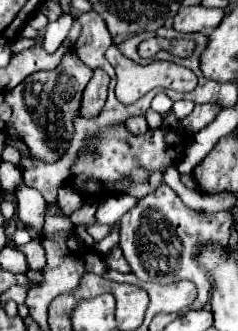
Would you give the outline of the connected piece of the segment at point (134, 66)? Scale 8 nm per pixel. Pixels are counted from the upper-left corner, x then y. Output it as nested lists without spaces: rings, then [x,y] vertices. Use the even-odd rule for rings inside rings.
[[[111,46],[107,50],[107,60],[113,68],[117,68],[117,86],[115,86],[115,94],[119,98],[119,102],[123,104],[133,104],[137,102],[141,96],[145,96],[149,90],[153,88],[171,88],[171,90],[177,90],[177,92],[191,92],[195,86],[197,86],[197,76],[179,66],[179,64],[173,64],[173,62],[167,62],[167,60],[153,60],[149,62],[147,66],[141,66],[129,58],[125,58],[115,46]]]

